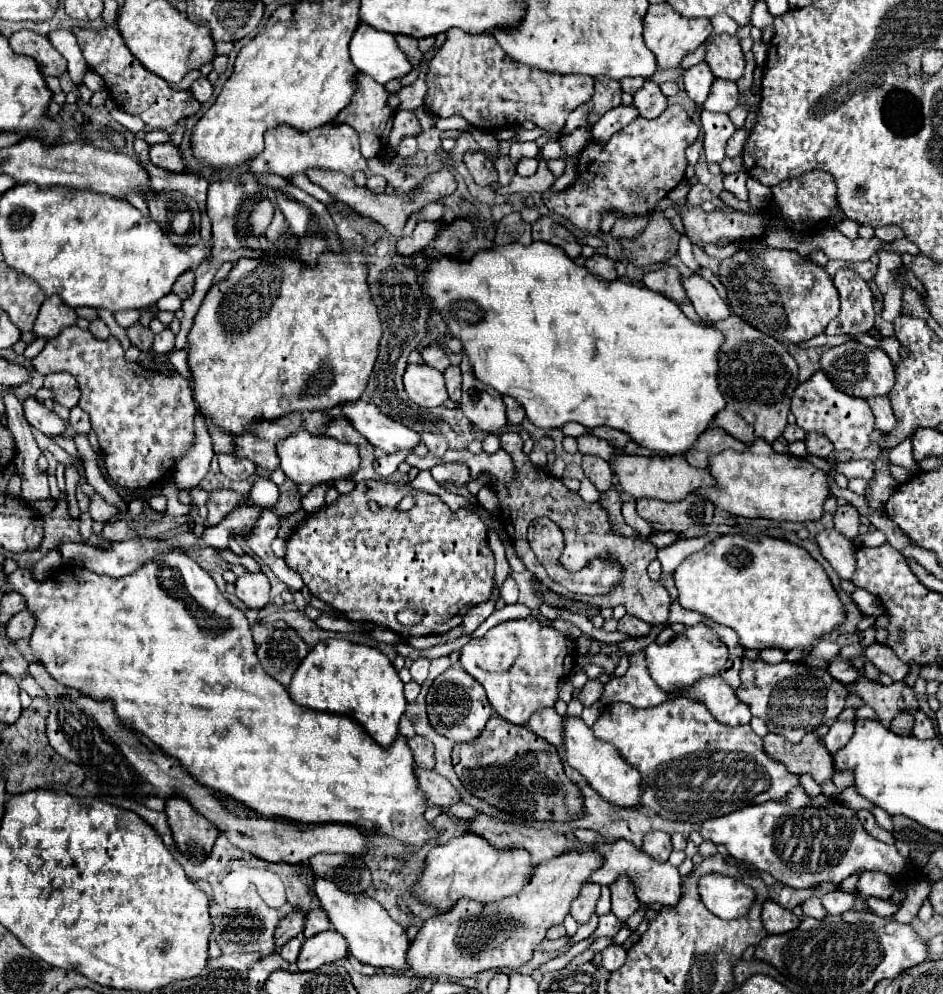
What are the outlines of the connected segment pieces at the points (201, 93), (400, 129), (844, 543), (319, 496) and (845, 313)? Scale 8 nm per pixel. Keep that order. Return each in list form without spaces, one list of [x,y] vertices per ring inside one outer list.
[[[201,75],[201,77],[191,85],[191,91],[193,91],[193,95],[195,95],[201,103],[205,103],[205,101],[209,101],[211,95],[213,95],[213,85],[211,85],[211,81],[209,81],[205,75]]]
[[[397,111],[395,113],[395,121],[393,121],[393,131],[391,131],[391,137],[389,137],[389,147],[397,149],[399,141],[403,137],[409,137],[409,135],[419,135],[421,133],[421,127],[419,127],[419,121],[415,117],[413,111]]]
[[[825,529],[815,537],[823,557],[839,573],[841,579],[851,579],[855,573],[855,553],[857,547],[851,539],[841,535],[837,529]]]
[[[319,483],[315,485],[303,499],[301,499],[301,507],[305,511],[319,511],[319,507],[325,505],[325,493],[333,487],[333,483]]]
[[[839,269],[833,283],[841,295],[841,311],[827,325],[825,335],[839,333],[867,333],[875,327],[873,293],[869,283],[855,269]]]

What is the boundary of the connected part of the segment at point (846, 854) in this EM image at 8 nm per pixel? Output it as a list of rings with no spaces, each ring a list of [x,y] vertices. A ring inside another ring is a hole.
[[[803,789],[791,791],[791,795],[779,803],[743,807],[743,811],[707,819],[699,833],[705,841],[727,847],[733,859],[749,863],[795,889],[823,881],[841,883],[855,871],[881,871],[899,885],[905,873],[905,859],[897,853],[895,845],[867,835],[853,809],[825,795],[809,797]]]

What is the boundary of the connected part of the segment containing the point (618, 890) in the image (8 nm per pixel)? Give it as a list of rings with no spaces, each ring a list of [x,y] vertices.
[[[623,877],[609,889],[611,889],[611,913],[615,913],[619,921],[627,921],[639,907],[639,899],[631,883],[627,881],[627,877]]]

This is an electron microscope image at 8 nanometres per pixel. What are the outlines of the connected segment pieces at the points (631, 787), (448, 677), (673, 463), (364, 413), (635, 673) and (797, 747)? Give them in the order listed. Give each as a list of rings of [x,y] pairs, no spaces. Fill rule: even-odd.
[[[563,715],[563,759],[573,769],[577,769],[603,799],[619,807],[639,807],[641,775],[621,759],[615,747],[603,741],[597,741],[581,717]]]
[[[451,667],[445,673],[441,673],[429,687],[427,715],[429,715],[433,729],[439,735],[455,743],[469,743],[475,737],[479,737],[479,733],[483,731],[493,711],[491,711],[491,705],[487,703],[483,685],[475,683],[475,679],[471,679],[471,675],[467,675],[467,671],[463,671],[461,667]]]
[[[613,453],[609,459],[609,465],[619,479],[621,491],[633,499],[649,497],[649,499],[661,499],[661,501],[681,501],[685,495],[697,491],[699,487],[715,485],[707,469],[691,467],[685,461],[685,457],[639,457],[639,455],[627,455],[627,453]]]
[[[355,401],[343,405],[343,413],[355,425],[355,429],[359,429],[359,433],[365,435],[365,439],[369,439],[373,447],[383,449],[385,453],[413,453],[415,447],[421,443],[419,435],[413,429],[383,415],[373,403]]]
[[[633,651],[627,655],[627,661],[629,661],[629,669],[623,677],[611,677],[609,683],[605,683],[605,691],[601,695],[601,703],[617,703],[617,701],[623,701],[623,703],[629,703],[633,707],[653,707],[653,705],[659,705],[663,701],[667,701],[669,697],[675,697],[675,695],[667,695],[661,687],[657,687],[657,683],[651,679],[649,675],[649,669],[647,669],[647,659],[645,659],[645,651]]]
[[[821,725],[813,731],[809,731],[801,743],[791,743],[783,735],[767,733],[763,737],[763,747],[765,753],[777,761],[781,761],[791,773],[803,775],[809,773],[819,785],[829,783],[835,765],[831,763],[831,753],[825,747],[825,735],[827,735],[827,725]]]

